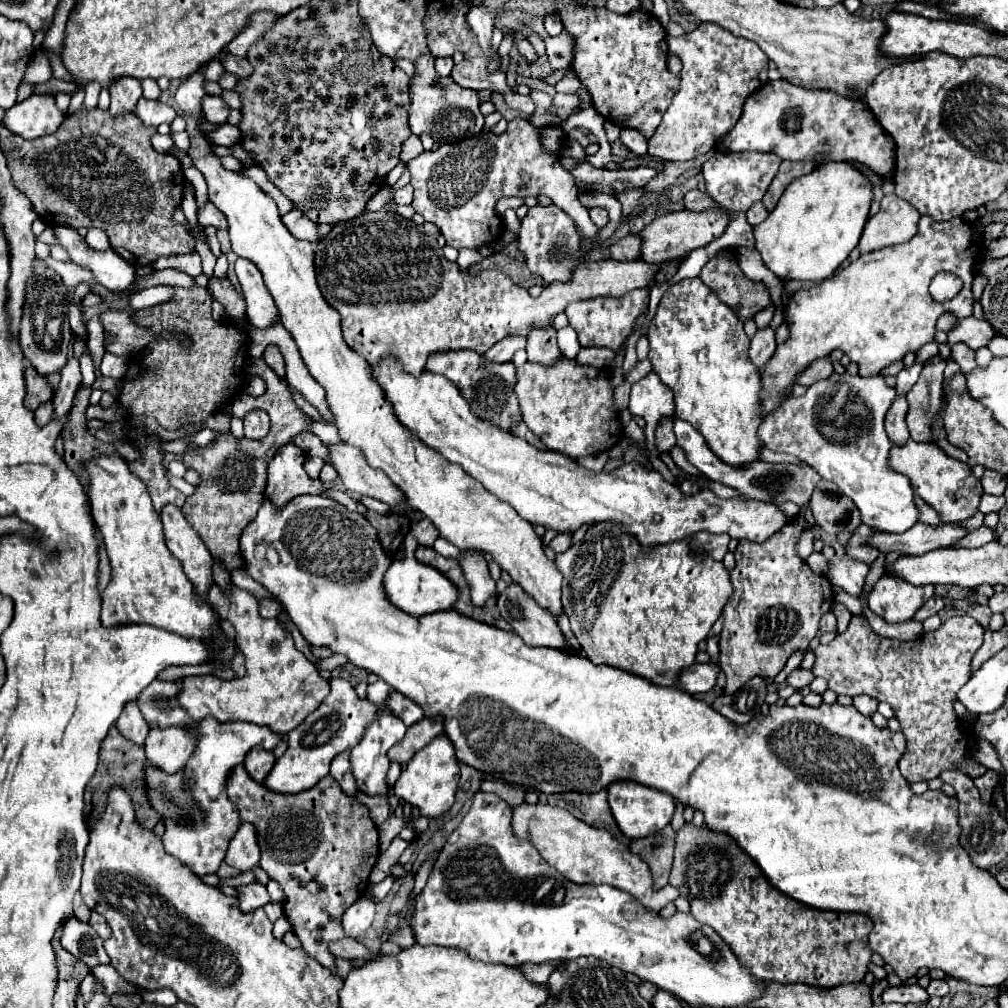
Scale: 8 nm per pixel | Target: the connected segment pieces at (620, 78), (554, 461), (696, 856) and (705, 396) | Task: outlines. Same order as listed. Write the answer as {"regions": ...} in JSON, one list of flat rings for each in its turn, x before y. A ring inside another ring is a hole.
{"regions":[[[565,5,561,7,561,21,565,25,565,31,575,35,575,57,573,57,573,65,571,69,579,75,581,83,589,89,591,93,591,101,593,107,611,123,619,125,619,127,633,127,637,131,641,131,647,139,655,133,655,129,659,127,667,107,669,107,669,99,673,99,673,95,677,93,679,87,679,77,675,77,669,69,667,69,667,41,665,41,665,29,657,23,657,19,639,9,635,13,629,15,615,15,605,11,603,7,597,11,583,11,581,5,573,7,573,5]],[[385,357,377,369,373,369,373,377,379,381,381,389,385,395,389,395,389,401,393,403,397,419,405,427,409,427,423,443,439,451,447,461,461,465,465,473,469,473,473,479,477,479,487,491,497,495,501,501,509,503,523,519,527,519,533,525,543,525,547,529,555,529,557,533,561,531,575,531,583,523,595,523,595,521,617,521,627,527,631,535,639,539,643,547,655,547,663,543,673,543,683,537,691,537,699,531,709,531,709,533,729,533,733,539,747,539,753,543,761,543,775,535,785,523,787,515,773,503,761,503,761,501,741,501,741,499,719,499,711,491,703,489,695,495,685,497,681,489,673,483,667,483,657,471,641,467,641,463,631,461,623,463,615,471,581,471,581,467,575,463,575,459,565,457,555,451,539,451,537,447,529,445,525,439,503,433,489,421,477,419,465,397,459,393,459,389,445,377,433,375,425,371,419,379,413,375,407,375,401,365]],[[685,823,677,831,675,841,677,843,669,885,677,887,679,895,691,903,691,915,697,921,711,925,723,937,723,941,729,943,733,953,747,965,755,979,769,979,777,983,805,983,829,989,845,983,857,983,865,977,867,965,871,961,867,935,873,927,873,921,867,915,819,911,793,901,767,881,757,863,729,835,711,831,707,825,695,827,693,823]],[[699,277,681,279,665,291,647,339,653,371,675,395,675,415,691,423,721,461,737,467,753,463,761,447,755,435,763,419,757,411,761,373,747,355,749,337,733,309,721,303]]]}

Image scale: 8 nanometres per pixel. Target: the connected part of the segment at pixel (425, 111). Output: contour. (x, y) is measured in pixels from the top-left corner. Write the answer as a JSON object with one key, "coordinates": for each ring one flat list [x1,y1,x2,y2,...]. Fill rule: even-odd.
{"coordinates":[[423,55,415,61,415,77,411,79,411,91,413,91,413,103,409,109,409,125,415,135,429,133,439,143,457,143,461,139,473,137,483,131,483,115,479,111,479,97,473,89,459,87,451,77,439,77,433,69,433,55]]}

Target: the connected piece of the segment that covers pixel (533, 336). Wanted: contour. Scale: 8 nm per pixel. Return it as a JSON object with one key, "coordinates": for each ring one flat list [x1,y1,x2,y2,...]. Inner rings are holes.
{"coordinates":[[533,327,527,335,525,349,527,349,529,361,535,361,535,363,549,365,561,357,561,351,555,341,555,329,547,329,547,327]]}

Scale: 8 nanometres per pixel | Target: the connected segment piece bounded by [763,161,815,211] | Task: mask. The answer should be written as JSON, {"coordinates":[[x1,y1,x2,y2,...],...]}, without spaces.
{"coordinates":[[783,161,781,167,779,167,779,171,777,171,777,175,775,175,775,179,773,179,773,183,769,185,769,191,767,191,765,197,763,197,765,207,767,207,769,211,773,211,773,207,775,207,777,201,779,201,779,197,783,195,785,187,787,187,793,179,797,179,797,177,801,177,801,175,807,175,807,173,811,173,813,169,815,169,815,163,807,163,807,161,797,161,797,163]]}

